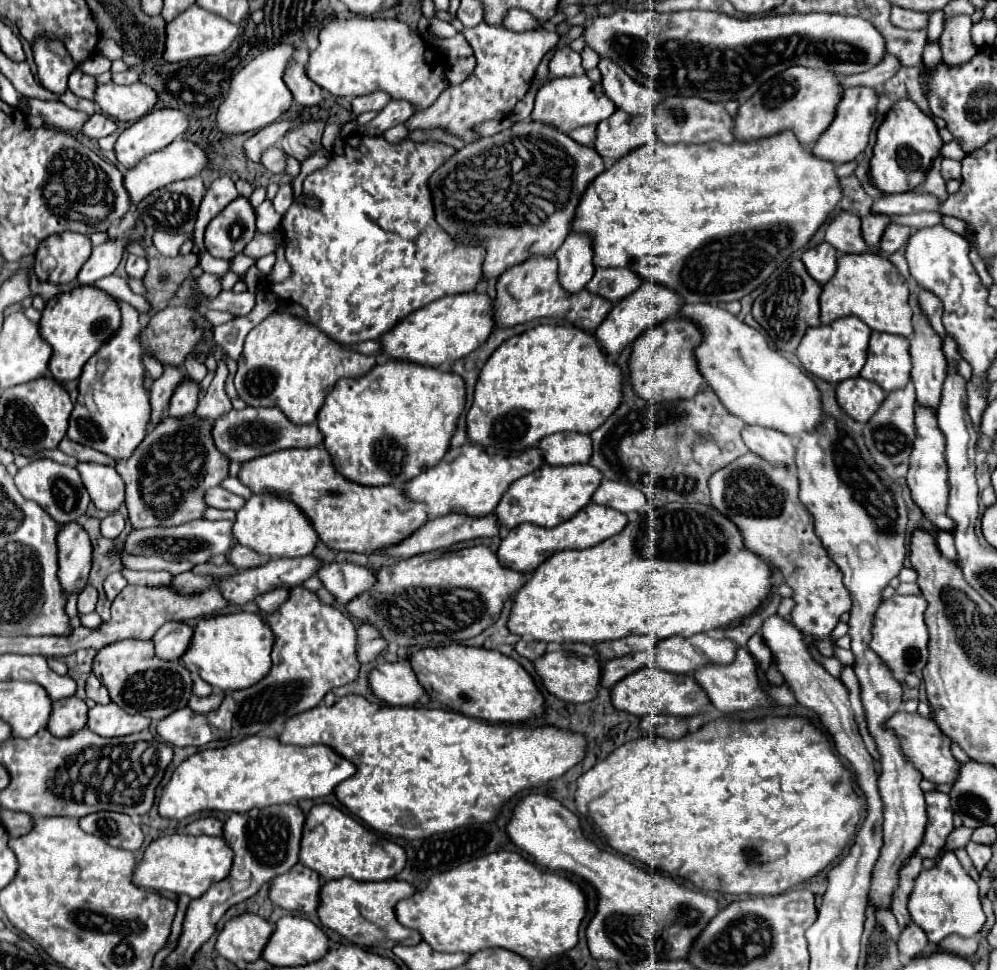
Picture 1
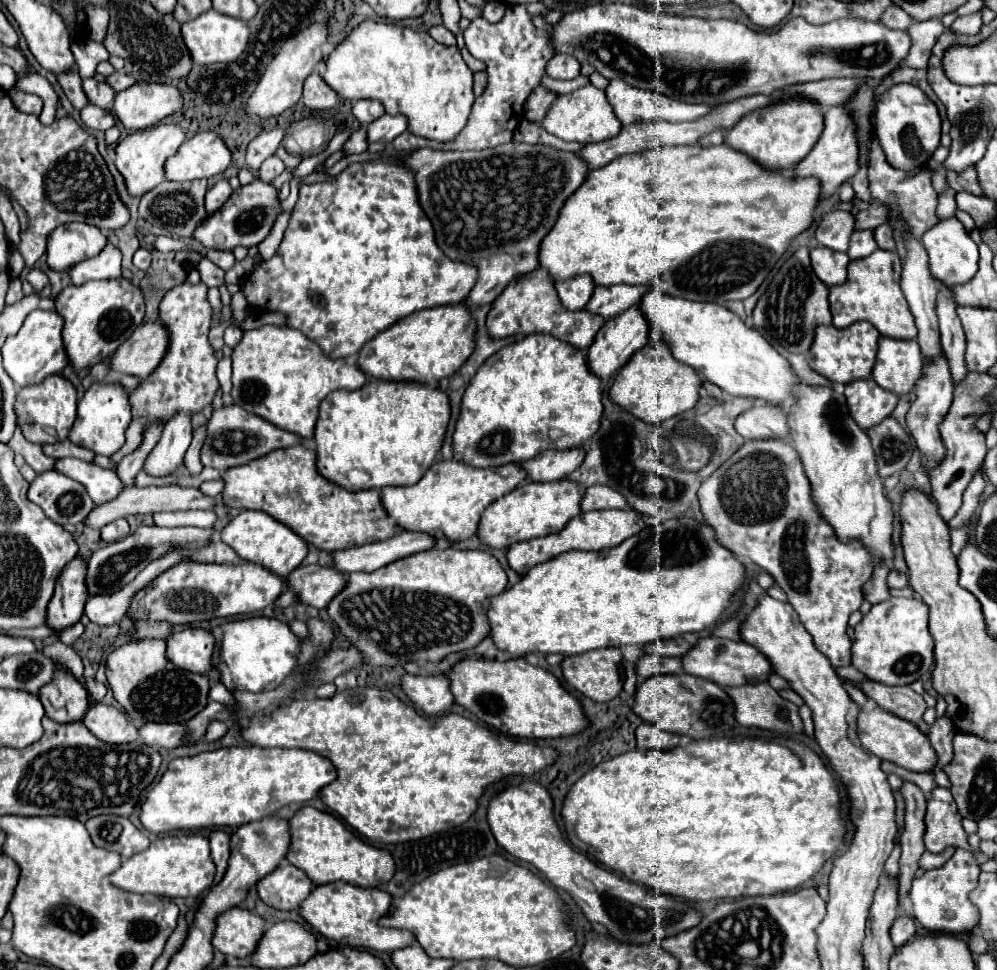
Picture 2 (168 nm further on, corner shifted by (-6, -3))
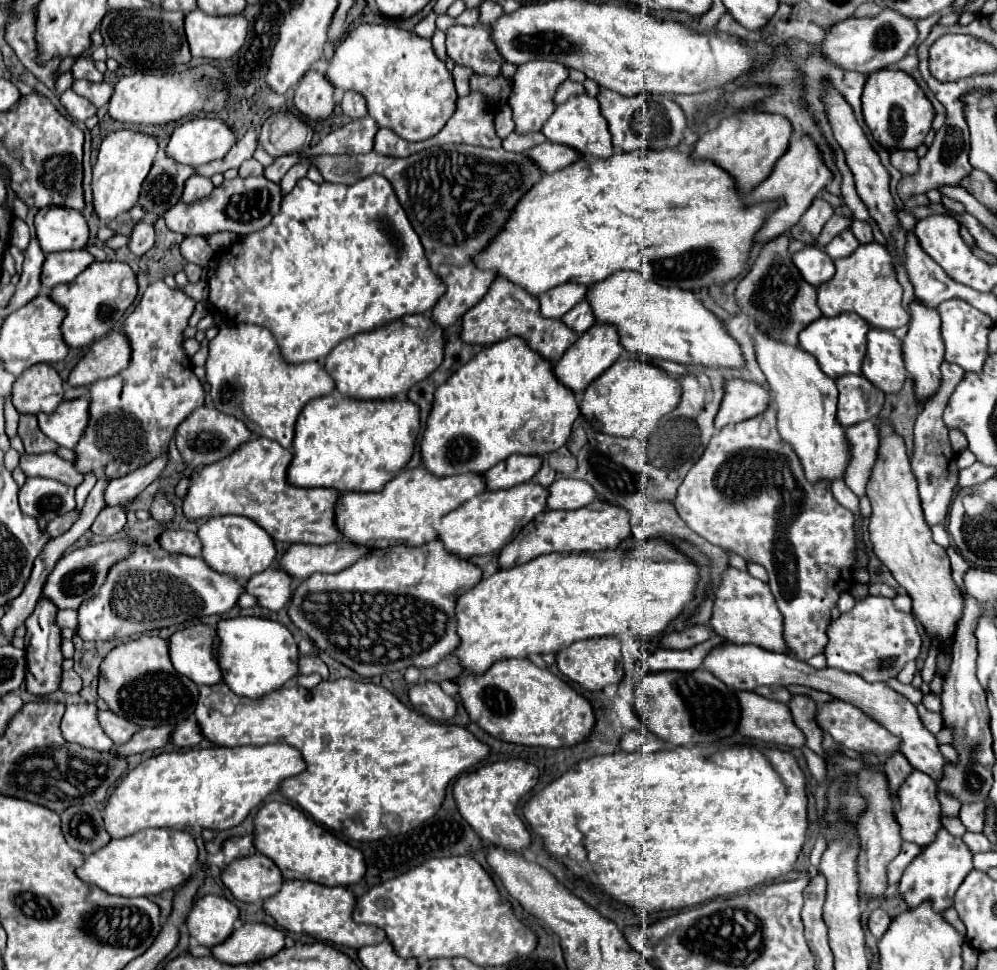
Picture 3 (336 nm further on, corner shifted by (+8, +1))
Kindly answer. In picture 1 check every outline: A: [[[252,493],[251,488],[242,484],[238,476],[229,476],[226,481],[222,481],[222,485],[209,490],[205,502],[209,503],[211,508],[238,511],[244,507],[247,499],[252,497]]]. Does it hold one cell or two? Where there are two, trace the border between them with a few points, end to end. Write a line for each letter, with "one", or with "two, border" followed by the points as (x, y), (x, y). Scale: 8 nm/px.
A: two, border (220, 485), (242, 495), (246, 499)

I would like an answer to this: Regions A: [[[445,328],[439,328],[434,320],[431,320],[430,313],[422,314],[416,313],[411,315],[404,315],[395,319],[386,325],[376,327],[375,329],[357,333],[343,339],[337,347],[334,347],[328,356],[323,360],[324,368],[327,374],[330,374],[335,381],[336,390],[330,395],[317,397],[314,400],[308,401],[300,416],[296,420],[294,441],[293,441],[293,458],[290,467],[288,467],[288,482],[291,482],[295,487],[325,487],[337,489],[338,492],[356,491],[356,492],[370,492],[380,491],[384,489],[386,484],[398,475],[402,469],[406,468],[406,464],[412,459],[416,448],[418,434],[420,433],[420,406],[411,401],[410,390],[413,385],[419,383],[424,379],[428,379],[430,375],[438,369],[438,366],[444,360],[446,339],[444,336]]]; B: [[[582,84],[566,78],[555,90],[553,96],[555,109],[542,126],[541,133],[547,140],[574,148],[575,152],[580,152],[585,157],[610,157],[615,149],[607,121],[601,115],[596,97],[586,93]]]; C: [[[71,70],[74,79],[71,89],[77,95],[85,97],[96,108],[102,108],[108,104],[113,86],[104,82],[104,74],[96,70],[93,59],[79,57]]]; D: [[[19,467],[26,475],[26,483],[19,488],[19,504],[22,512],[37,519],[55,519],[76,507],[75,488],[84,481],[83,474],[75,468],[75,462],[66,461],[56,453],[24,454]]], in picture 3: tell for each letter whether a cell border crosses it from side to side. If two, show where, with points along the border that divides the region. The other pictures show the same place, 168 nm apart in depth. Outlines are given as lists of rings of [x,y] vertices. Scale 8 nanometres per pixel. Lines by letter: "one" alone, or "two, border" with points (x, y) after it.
A: two, border (336, 391), (363, 399), (386, 399), (394, 396), (409, 395)
B: two, border (585, 92), (575, 93), (555, 106)
C: two, border (74, 80), (85, 78), (103, 82)
D: two, border (26, 478), (28, 476), (55, 478), (74, 488)

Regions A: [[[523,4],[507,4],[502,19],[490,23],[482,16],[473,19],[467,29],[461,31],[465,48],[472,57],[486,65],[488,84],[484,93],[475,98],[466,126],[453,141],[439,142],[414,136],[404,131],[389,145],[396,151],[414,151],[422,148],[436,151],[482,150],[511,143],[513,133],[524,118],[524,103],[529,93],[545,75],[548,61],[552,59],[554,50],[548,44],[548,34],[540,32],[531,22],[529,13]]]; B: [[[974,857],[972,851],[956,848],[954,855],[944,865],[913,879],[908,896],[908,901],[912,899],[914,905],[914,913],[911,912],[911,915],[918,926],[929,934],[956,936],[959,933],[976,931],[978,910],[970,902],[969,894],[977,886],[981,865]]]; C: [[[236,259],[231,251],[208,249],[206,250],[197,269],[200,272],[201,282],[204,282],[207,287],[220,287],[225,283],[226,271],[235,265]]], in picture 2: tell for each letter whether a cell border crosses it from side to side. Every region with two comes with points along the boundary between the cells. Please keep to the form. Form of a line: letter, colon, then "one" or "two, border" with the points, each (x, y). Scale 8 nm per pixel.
A: one
B: one
C: two, border (203, 257), (205, 256), (211, 260), (225, 272)

